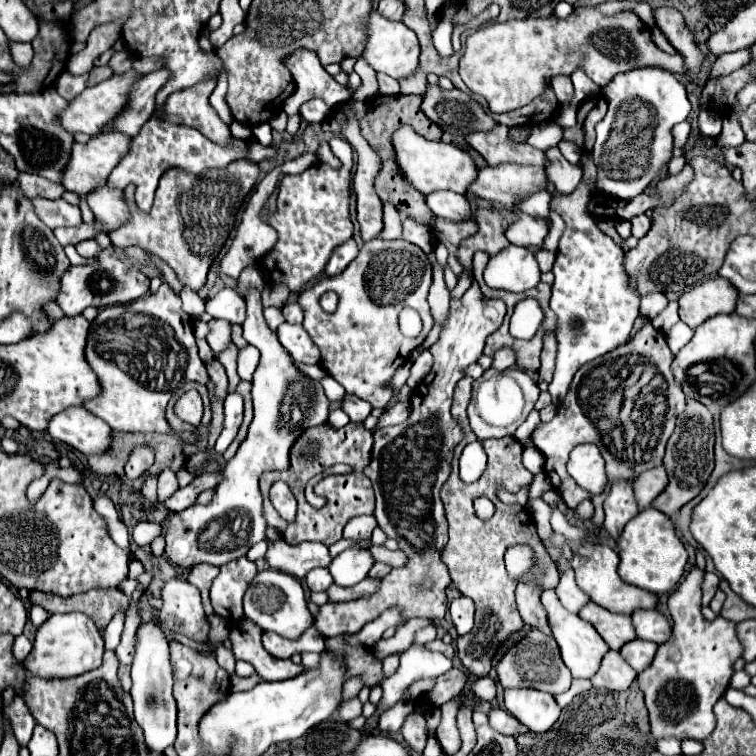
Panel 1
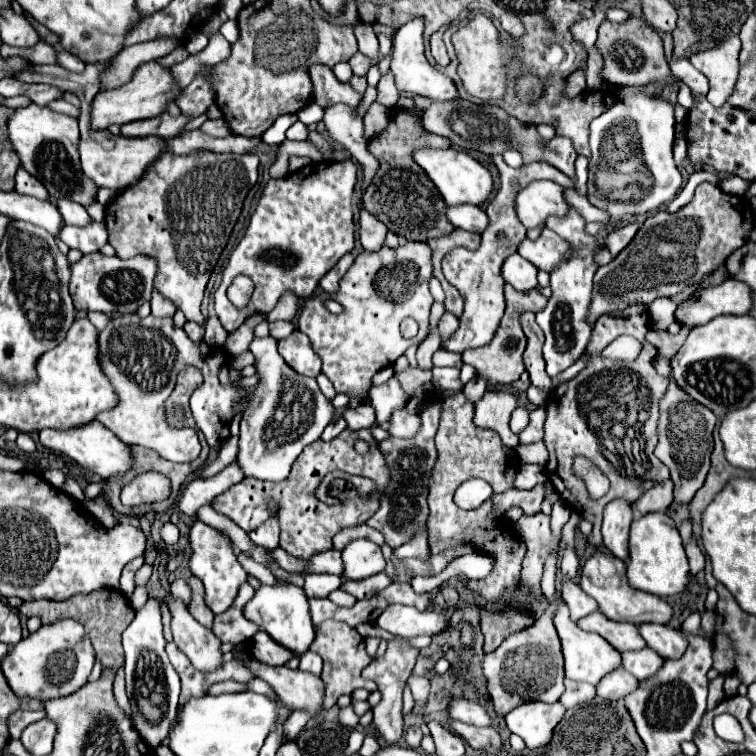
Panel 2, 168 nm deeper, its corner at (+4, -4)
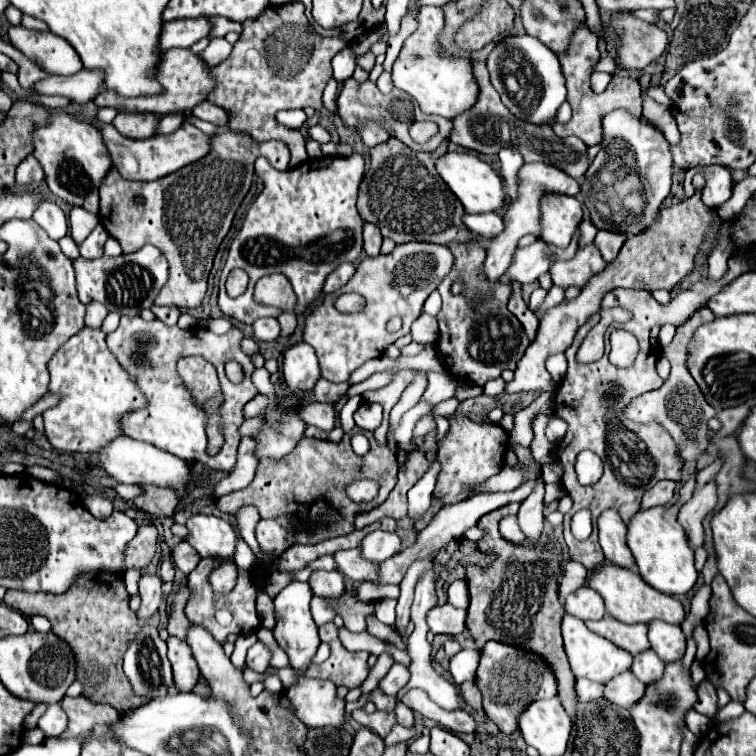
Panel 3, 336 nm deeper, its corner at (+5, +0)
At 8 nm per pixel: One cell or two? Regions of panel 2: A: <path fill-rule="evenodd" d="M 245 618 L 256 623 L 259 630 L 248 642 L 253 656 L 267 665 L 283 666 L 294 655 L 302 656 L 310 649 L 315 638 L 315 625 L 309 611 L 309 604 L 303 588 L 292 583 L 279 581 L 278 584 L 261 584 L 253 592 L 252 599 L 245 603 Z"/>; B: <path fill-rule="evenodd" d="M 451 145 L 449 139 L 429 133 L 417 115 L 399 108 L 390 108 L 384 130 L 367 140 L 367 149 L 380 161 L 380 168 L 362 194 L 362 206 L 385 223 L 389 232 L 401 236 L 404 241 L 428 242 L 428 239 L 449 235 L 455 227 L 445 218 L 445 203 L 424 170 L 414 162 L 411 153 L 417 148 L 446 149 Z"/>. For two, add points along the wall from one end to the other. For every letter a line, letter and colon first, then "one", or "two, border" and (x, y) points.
A: two, border (259, 630), (262, 629), (274, 640), (295, 654)
B: one

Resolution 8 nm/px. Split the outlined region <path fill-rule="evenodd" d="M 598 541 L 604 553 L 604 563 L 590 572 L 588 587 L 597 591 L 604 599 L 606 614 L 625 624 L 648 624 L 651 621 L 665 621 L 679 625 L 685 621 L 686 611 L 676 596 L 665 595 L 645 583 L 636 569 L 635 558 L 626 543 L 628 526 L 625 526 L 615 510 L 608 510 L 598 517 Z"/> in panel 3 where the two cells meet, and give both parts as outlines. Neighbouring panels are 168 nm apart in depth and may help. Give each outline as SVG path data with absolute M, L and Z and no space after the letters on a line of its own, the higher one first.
M608 510L598 517L598 541L604 561L625 569L636 569L635 558L626 543L628 526L615 510Z
M604 561L597 569L590 572L588 587L597 591L604 599L606 614L625 624L648 624L651 621L665 621L679 625L685 621L686 611L676 596L665 595L645 583L637 569L625 569Z

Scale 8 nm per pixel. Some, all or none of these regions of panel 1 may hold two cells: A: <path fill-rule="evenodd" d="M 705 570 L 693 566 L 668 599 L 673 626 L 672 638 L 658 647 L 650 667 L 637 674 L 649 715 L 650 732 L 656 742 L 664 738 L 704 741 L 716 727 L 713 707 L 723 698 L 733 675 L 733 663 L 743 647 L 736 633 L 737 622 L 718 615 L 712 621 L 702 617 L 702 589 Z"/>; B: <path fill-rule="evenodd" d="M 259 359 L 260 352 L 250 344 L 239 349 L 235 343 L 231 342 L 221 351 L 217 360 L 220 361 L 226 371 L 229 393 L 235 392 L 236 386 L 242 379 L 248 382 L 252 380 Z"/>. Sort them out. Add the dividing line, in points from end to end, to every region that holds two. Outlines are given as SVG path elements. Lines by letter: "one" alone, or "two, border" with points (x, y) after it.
A: one
B: two, border (239, 349), (236, 358), (236, 372), (241, 379)

